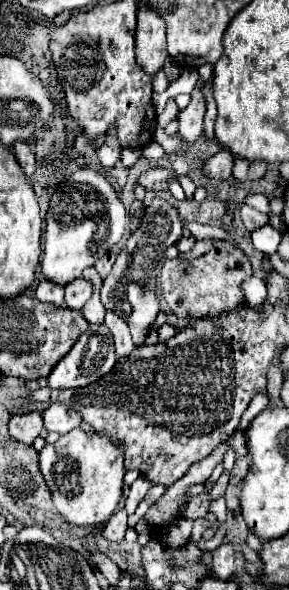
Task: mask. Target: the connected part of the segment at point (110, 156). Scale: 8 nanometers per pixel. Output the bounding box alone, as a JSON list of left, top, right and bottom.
[98,125,122,169]

